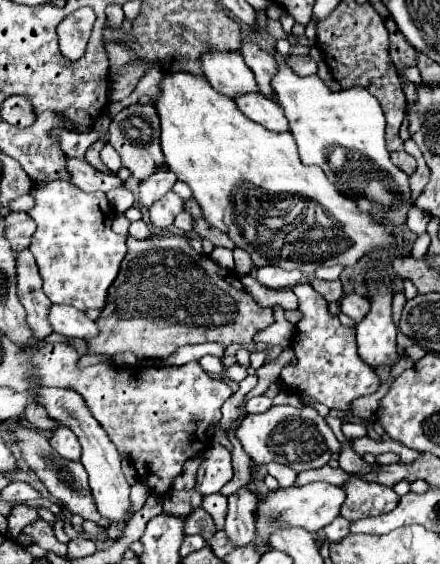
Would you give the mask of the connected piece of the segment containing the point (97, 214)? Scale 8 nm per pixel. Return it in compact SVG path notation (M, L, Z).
M70 181L34 183L32 189L34 207L26 213L34 219L36 231L30 251L44 281L44 295L52 303L72 305L80 311L102 309L108 289L120 271L120 263L128 253L126 235L112 231L114 207L104 193L78 191Z

